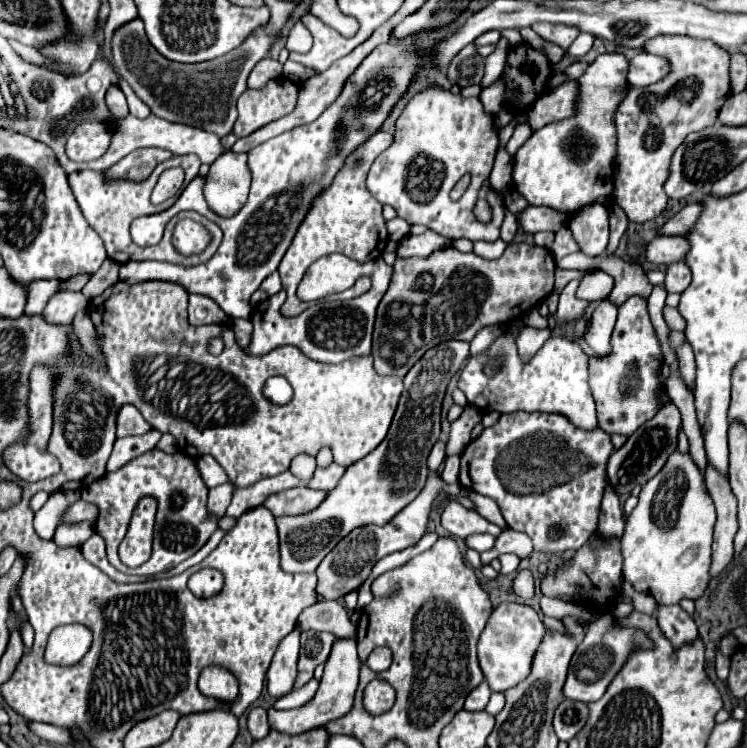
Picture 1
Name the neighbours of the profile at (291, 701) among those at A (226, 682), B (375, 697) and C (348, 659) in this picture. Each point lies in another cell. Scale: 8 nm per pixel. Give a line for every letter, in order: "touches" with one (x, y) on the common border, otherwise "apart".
A: apart
B: apart
C: touches (302, 705)

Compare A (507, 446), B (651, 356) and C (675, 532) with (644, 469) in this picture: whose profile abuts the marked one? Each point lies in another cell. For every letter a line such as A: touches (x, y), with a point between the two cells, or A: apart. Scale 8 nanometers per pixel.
A: touches (606, 464)
B: touches (646, 421)
C: touches (661, 468)

